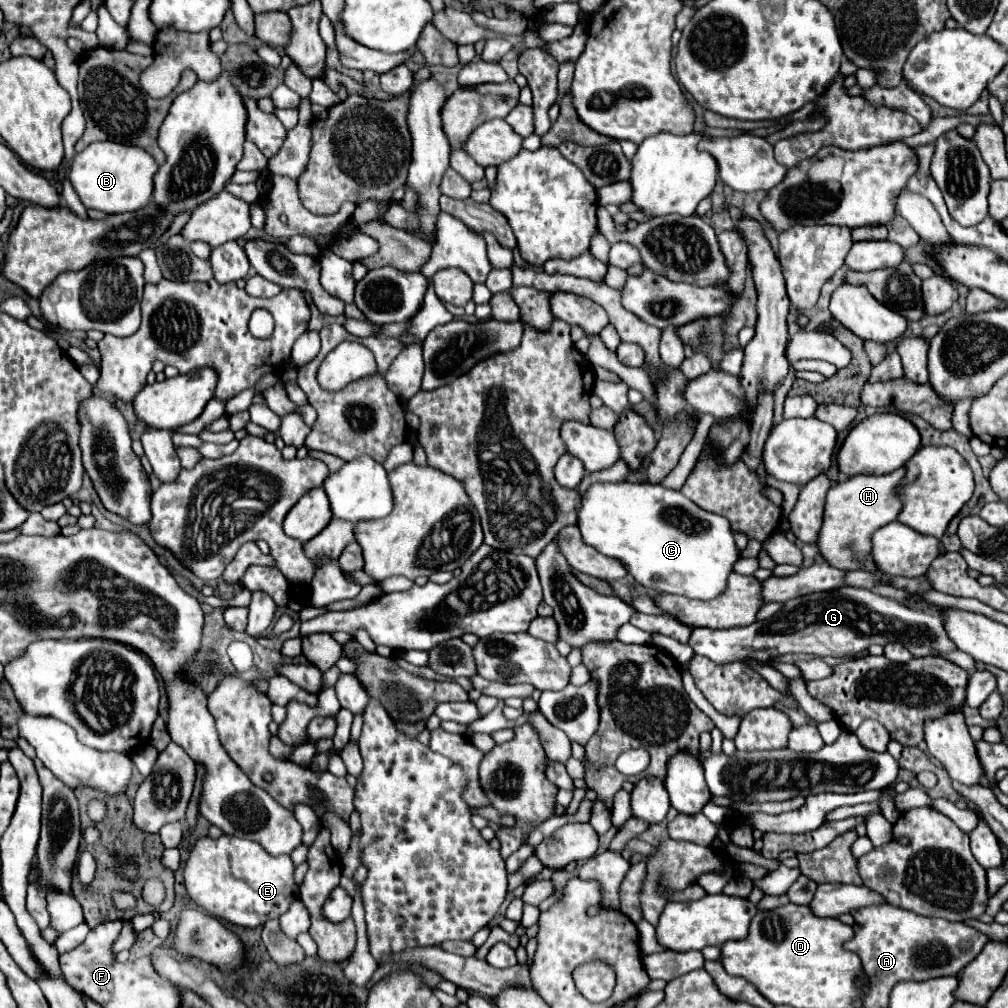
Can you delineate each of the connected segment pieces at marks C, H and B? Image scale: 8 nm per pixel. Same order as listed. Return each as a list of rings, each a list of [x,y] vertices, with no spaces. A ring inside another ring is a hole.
[[[594,482],[582,496],[578,508],[578,528],[584,544],[596,548],[600,554],[620,560],[628,574],[636,578],[644,588],[666,592],[666,594],[696,594],[688,598],[710,600],[724,592],[728,574],[734,562],[740,558],[734,536],[728,528],[728,520],[718,514],[704,512],[692,500],[684,498],[682,492],[652,484],[628,484],[628,482]]]
[[[902,466],[884,476],[856,474],[852,478],[846,478],[844,482],[830,486],[826,494],[826,504],[824,504],[824,524],[822,524],[820,538],[818,538],[818,548],[828,560],[828,564],[840,570],[860,570],[862,568],[862,566],[846,566],[844,562],[850,562],[852,558],[866,558],[872,550],[872,534],[878,528],[898,518],[902,510],[902,502],[896,494],[896,488],[904,476],[906,476],[906,468]]]
[[[92,142],[86,150],[76,154],[70,180],[86,208],[102,210],[106,214],[132,212],[148,204],[154,190],[154,174],[158,172],[158,164],[144,148],[118,144],[118,142]]]

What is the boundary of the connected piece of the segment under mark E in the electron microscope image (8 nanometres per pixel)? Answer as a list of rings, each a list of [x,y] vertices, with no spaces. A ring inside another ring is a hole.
[[[236,836],[196,840],[184,866],[184,888],[188,898],[210,916],[244,928],[256,928],[270,918],[282,916],[292,900],[300,896],[290,856],[268,856],[256,842]]]

